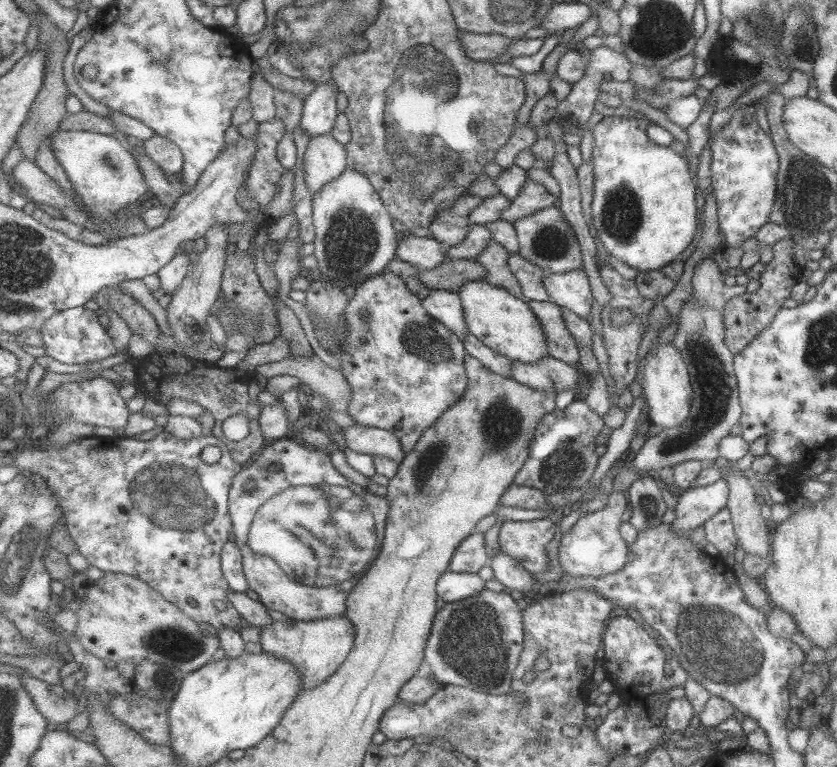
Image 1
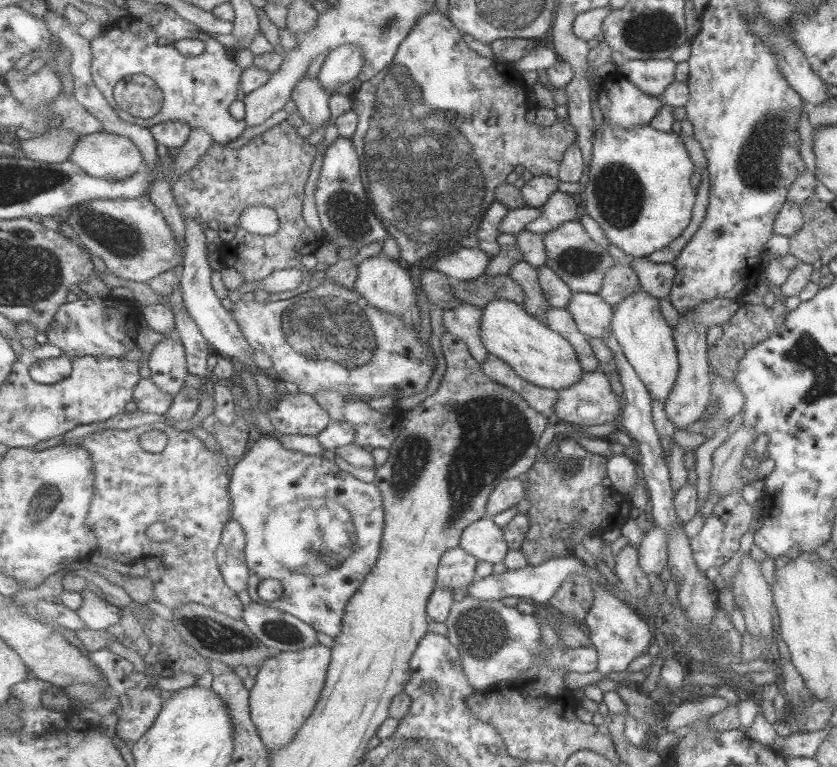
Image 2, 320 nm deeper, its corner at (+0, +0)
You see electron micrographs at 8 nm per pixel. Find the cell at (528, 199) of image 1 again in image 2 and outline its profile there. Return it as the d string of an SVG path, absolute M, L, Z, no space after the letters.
M558 191L549 198L545 207L541 208L541 216L527 225L526 230L537 235L549 235L549 232L565 225L565 222L578 219L580 212L576 195Z

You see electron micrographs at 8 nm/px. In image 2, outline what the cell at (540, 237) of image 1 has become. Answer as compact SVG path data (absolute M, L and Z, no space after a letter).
M569 220L565 225L545 235L547 246L547 266L555 270L564 282L569 284L570 291L595 294L601 290L604 283L605 273L613 267L613 258L599 244L591 242L587 232L583 230L581 223Z

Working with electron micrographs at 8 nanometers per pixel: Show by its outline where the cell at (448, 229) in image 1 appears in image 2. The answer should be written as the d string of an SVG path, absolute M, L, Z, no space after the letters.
M496 201L488 209L485 219L481 222L480 228L474 235L478 239L478 247L483 249L492 258L499 255L501 246L499 245L499 236L501 232L501 222L505 216L509 215L509 208Z

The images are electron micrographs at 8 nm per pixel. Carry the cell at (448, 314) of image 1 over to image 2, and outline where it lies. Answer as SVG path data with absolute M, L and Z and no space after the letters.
M463 303L451 310L445 309L443 322L446 332L451 332L469 346L475 360L482 364L490 355L481 338L481 324L483 322L484 309Z

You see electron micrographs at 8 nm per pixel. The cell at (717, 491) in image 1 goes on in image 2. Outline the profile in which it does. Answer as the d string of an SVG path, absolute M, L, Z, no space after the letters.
M646 527L637 549L637 566L647 577L657 576L667 562L666 538L662 528Z

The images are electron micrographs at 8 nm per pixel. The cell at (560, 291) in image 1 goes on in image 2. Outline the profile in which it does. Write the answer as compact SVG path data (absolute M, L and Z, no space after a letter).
M571 293L568 309L575 328L585 337L603 339L609 333L612 306L597 293Z

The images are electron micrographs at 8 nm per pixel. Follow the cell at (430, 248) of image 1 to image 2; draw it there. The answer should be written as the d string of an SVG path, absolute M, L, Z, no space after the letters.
M479 247L461 248L439 257L433 263L433 269L449 276L452 281L477 280L487 274L491 258Z

